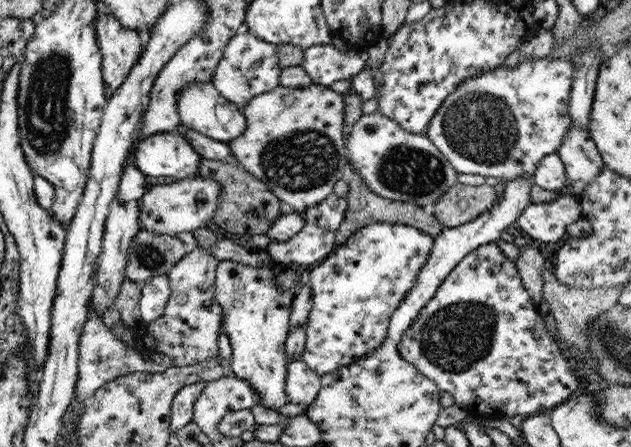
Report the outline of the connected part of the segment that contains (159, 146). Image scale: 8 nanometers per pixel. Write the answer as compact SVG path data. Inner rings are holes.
M177 131L151 134L133 152L133 165L151 182L155 177L185 179L197 173L199 153Z

